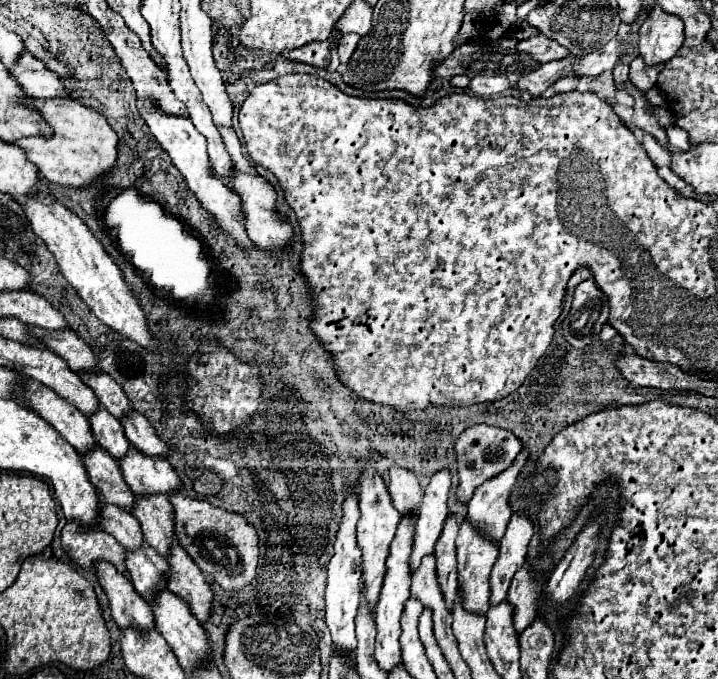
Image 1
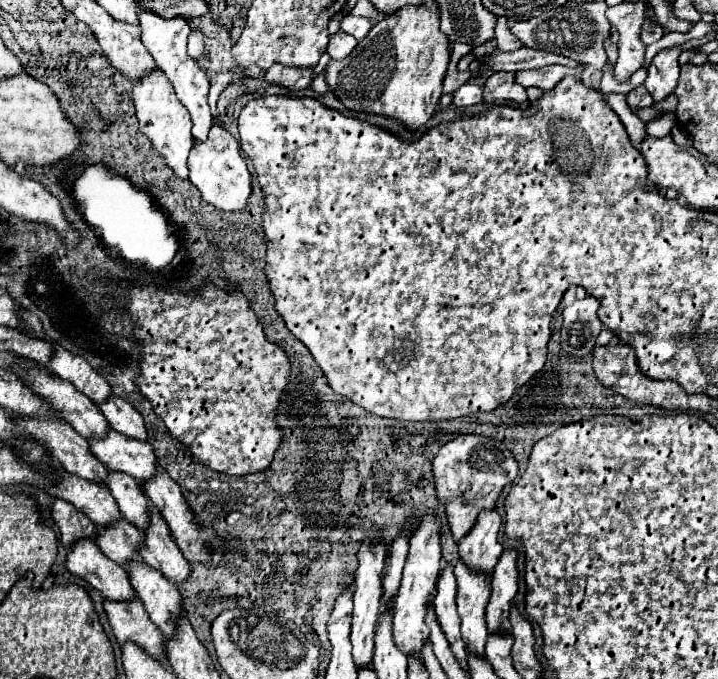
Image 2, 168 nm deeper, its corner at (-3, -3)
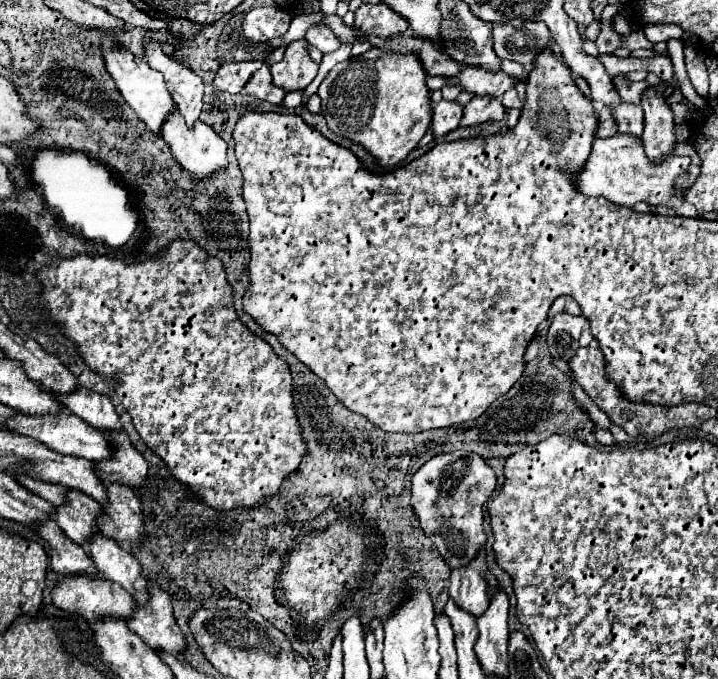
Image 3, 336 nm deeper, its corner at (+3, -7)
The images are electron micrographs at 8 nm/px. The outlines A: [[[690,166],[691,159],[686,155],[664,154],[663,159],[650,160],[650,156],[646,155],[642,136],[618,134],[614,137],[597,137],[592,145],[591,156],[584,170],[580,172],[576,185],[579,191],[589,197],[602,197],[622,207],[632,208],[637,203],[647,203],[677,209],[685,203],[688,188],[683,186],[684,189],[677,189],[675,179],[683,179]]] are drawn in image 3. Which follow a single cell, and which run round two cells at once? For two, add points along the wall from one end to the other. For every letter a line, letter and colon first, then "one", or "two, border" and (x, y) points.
A: one

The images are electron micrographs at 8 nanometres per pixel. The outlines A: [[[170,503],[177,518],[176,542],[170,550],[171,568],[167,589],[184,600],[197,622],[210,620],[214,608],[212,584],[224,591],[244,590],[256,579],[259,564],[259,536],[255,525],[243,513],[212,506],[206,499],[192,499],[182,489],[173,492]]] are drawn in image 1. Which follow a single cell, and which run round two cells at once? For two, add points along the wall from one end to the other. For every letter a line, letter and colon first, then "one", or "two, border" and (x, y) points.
A: two, border (176, 542), (194, 562), (212, 583)

